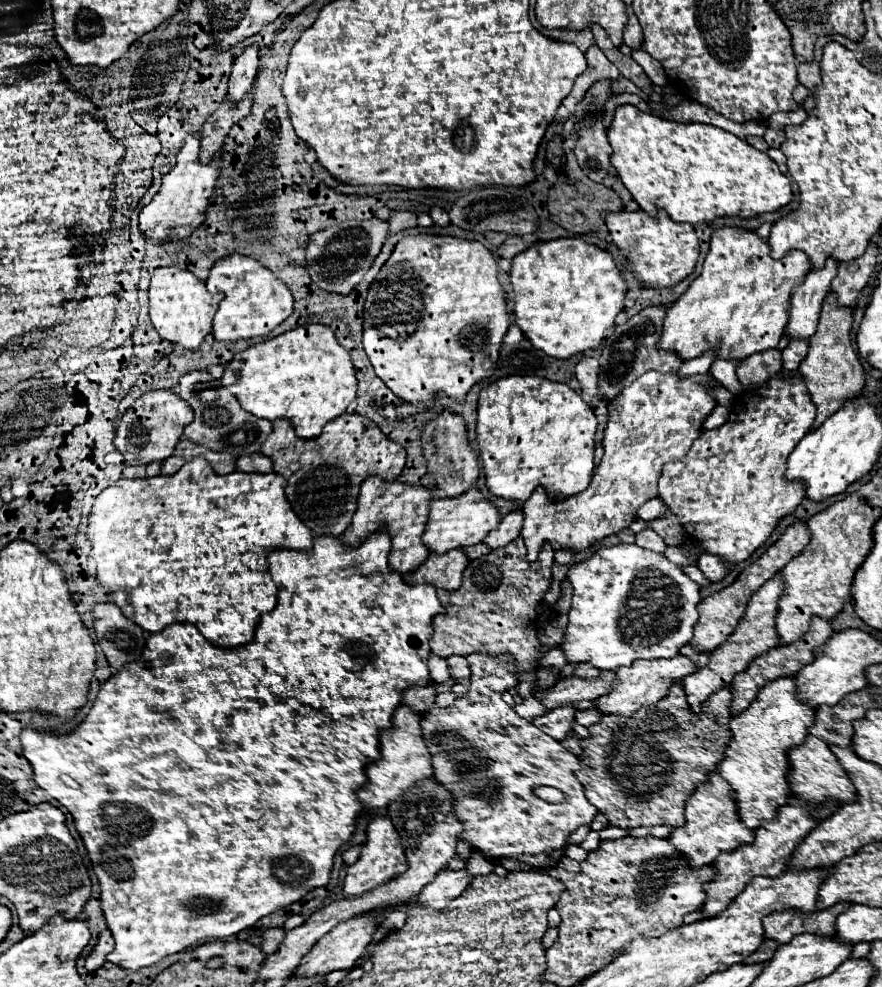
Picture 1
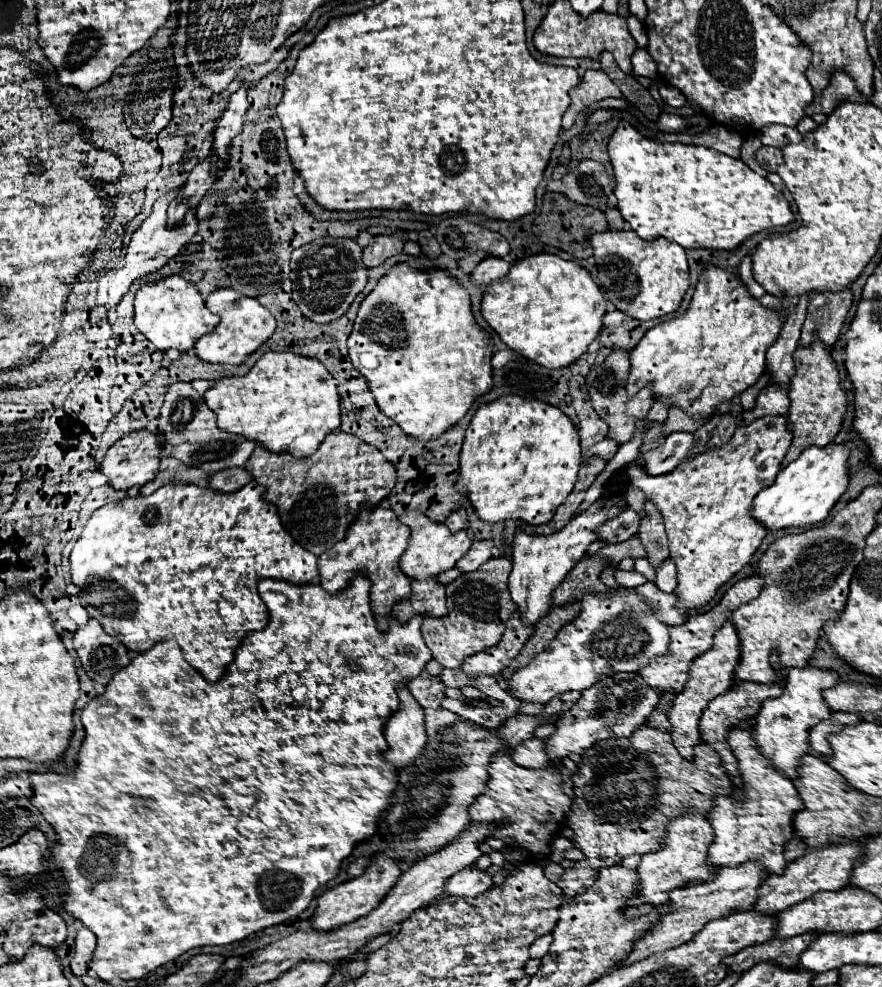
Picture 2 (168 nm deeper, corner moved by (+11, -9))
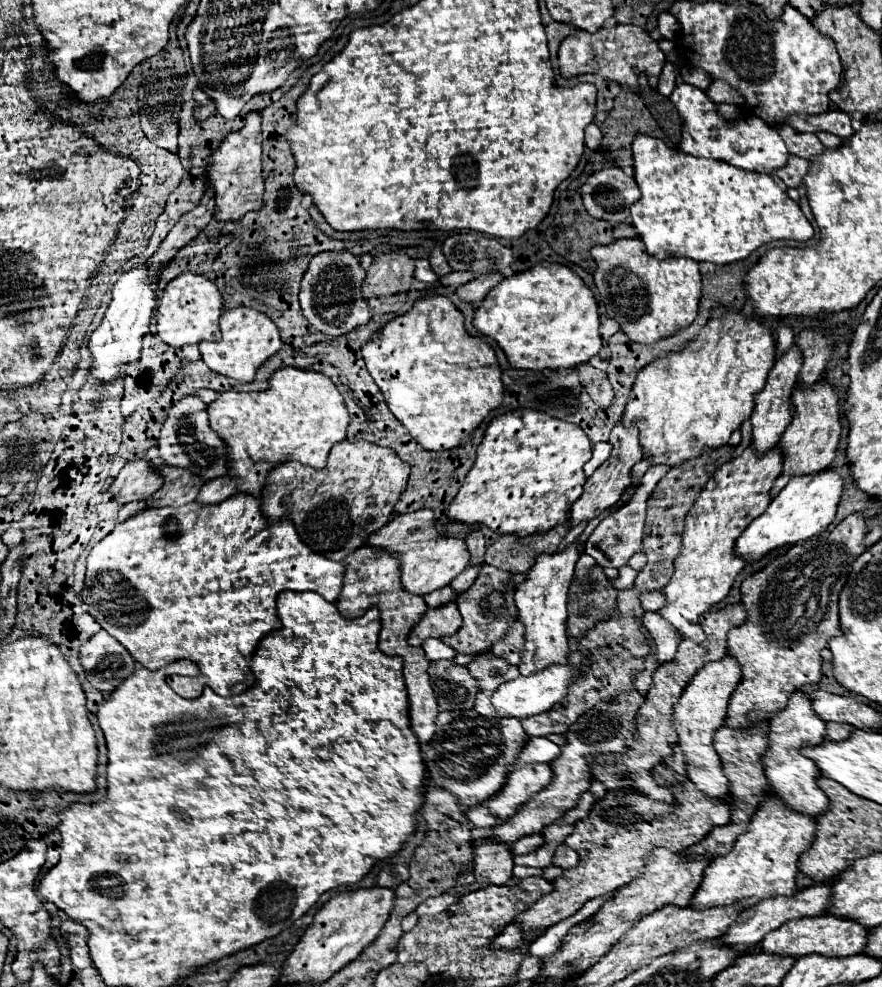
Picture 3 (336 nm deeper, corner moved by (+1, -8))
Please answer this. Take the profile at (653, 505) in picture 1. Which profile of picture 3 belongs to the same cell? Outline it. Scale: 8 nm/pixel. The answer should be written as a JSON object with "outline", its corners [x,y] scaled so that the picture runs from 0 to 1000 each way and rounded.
{"outline":[[[737,472],[735,478],[728,484],[728,492],[721,496],[721,501],[717,503],[717,507],[705,513],[701,519],[687,523],[678,535],[673,537],[673,541],[667,545],[664,549],[664,561],[669,561],[683,575],[694,573],[694,575],[703,575],[707,571],[712,571],[714,563],[728,555],[728,537],[730,537],[730,525],[732,525],[732,507],[737,505],[739,496],[744,494],[744,490],[753,484],[753,480],[757,478],[755,472]]]}

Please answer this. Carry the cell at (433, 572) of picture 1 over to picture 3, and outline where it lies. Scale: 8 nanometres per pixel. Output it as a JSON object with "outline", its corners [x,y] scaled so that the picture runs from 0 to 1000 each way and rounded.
{"outline":[[[510,610],[506,614],[499,616],[488,616],[478,628],[472,632],[472,636],[465,640],[463,650],[465,655],[478,655],[476,648],[483,646],[501,646],[501,644],[510,644],[515,642],[524,632],[524,624],[517,616],[517,610]]]}

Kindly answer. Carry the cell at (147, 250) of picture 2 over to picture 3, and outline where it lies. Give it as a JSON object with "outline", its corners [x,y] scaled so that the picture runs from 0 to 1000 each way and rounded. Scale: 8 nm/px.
{"outline":[[[166,267],[152,272],[143,278],[136,278],[136,284],[129,288],[127,306],[120,314],[120,320],[100,347],[102,363],[104,363],[102,377],[111,389],[122,389],[122,387],[141,381],[138,371],[156,367],[161,342],[163,342],[163,338],[168,338],[170,320],[172,320],[172,314],[177,308],[177,304],[175,304],[177,290],[179,290],[179,282],[168,280]]]}

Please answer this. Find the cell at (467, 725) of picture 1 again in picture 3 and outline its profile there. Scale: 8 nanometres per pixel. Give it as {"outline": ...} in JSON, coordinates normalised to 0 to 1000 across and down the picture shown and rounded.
{"outline":[[[583,628],[583,632],[578,632],[576,640],[571,642],[569,648],[565,648],[556,661],[576,669],[578,673],[587,673],[590,671],[590,659],[594,655],[594,634],[590,628]]]}

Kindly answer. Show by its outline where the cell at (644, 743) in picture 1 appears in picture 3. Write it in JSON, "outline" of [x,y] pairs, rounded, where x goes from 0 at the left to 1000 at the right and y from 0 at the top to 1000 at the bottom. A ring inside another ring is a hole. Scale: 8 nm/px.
{"outline":[[[748,774],[741,780],[741,788],[746,788],[748,794],[762,800],[766,815],[755,817],[751,813],[730,809],[728,804],[710,804],[710,806],[685,806],[685,811],[678,811],[667,831],[660,831],[651,837],[651,843],[641,849],[642,856],[658,865],[658,873],[653,879],[639,881],[635,890],[630,890],[628,902],[630,906],[615,908],[601,922],[594,922],[587,926],[587,932],[578,934],[562,950],[560,958],[585,963],[587,958],[594,958],[596,954],[608,952],[615,948],[624,938],[642,932],[644,928],[653,926],[667,912],[687,908],[694,902],[707,898],[714,894],[721,886],[728,883],[728,869],[730,865],[739,863],[741,859],[755,859],[760,863],[773,863],[776,859],[791,855],[810,837],[828,835],[828,813],[814,813],[787,798],[782,790],[773,790],[766,782],[762,782],[755,774]],[[766,790],[773,790],[776,802],[766,802],[764,794]]]}

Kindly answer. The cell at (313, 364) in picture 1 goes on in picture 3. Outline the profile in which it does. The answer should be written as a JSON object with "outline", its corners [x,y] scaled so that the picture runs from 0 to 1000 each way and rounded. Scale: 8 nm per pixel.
{"outline":[[[329,371],[311,377],[311,381],[306,383],[306,393],[299,397],[252,397],[236,411],[236,428],[238,434],[259,452],[259,480],[272,486],[270,496],[286,503],[295,503],[302,490],[304,476],[320,468],[338,466],[354,474],[367,474],[374,454],[392,446],[392,434],[397,424],[390,405],[374,383],[363,377],[338,375]]]}

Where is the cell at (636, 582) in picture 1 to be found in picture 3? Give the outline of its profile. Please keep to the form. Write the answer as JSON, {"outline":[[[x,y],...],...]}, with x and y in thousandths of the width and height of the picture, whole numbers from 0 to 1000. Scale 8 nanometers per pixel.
{"outline":[[[646,661],[646,667],[644,667],[644,673],[642,675],[621,675],[619,679],[610,681],[610,683],[603,683],[603,685],[587,685],[583,689],[576,689],[571,693],[567,693],[556,709],[562,717],[562,725],[567,727],[601,727],[601,725],[608,725],[608,723],[615,723],[615,721],[621,721],[628,713],[633,713],[642,701],[644,701],[644,691],[651,689],[651,685],[655,683],[653,675],[660,673],[664,669],[662,663],[658,661]]]}

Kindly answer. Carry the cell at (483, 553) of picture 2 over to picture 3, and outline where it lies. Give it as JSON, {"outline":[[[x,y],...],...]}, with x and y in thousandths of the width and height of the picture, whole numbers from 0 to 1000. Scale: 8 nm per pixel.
{"outline":[[[531,573],[524,582],[519,582],[515,586],[515,590],[510,594],[512,594],[512,598],[517,598],[517,604],[522,604],[524,600],[528,600],[537,592],[542,580],[544,580],[544,573]]]}

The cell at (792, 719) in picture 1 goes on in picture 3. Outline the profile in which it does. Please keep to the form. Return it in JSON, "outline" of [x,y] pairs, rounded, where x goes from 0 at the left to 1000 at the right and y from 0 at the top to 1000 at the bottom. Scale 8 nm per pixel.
{"outline":[[[871,804],[859,823],[853,827],[848,841],[837,847],[832,859],[823,867],[810,869],[803,875],[796,898],[789,902],[780,918],[785,922],[800,922],[837,916],[846,922],[868,910],[898,908],[902,902],[905,869],[918,859],[923,841],[923,829],[893,821],[891,817],[887,817],[887,813],[882,813],[878,804]]]}

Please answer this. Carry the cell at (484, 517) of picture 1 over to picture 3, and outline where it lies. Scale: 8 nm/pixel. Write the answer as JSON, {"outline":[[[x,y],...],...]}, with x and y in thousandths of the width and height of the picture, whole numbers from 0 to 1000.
{"outline":[[[472,519],[449,523],[447,527],[442,527],[433,537],[420,541],[415,553],[449,561],[454,565],[458,598],[474,604],[483,604],[501,594],[508,594],[531,573],[533,567],[533,559],[528,557],[526,547],[499,545],[490,533],[483,535],[478,531],[478,525],[474,527]]]}

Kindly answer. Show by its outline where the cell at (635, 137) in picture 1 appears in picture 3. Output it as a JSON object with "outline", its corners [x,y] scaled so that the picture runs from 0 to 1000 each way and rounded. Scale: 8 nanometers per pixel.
{"outline":[[[730,136],[719,140],[717,154],[719,180],[728,195],[726,203],[714,211],[717,227],[735,257],[744,261],[782,261],[787,265],[807,265],[821,270],[848,261],[857,251],[875,243],[914,245],[923,239],[923,231],[909,217],[907,209],[868,176],[823,168],[823,164],[816,162],[789,160],[773,152],[757,150],[751,142]]]}

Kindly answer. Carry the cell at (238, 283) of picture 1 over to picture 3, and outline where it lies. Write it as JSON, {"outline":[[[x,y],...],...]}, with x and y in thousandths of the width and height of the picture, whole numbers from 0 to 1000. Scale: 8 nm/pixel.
{"outline":[[[272,310],[265,314],[254,314],[249,322],[252,332],[252,344],[247,347],[227,347],[227,359],[231,369],[252,381],[272,385],[272,387],[286,387],[290,381],[290,375],[317,355],[317,338],[313,328],[297,316],[290,316],[286,312]]]}

